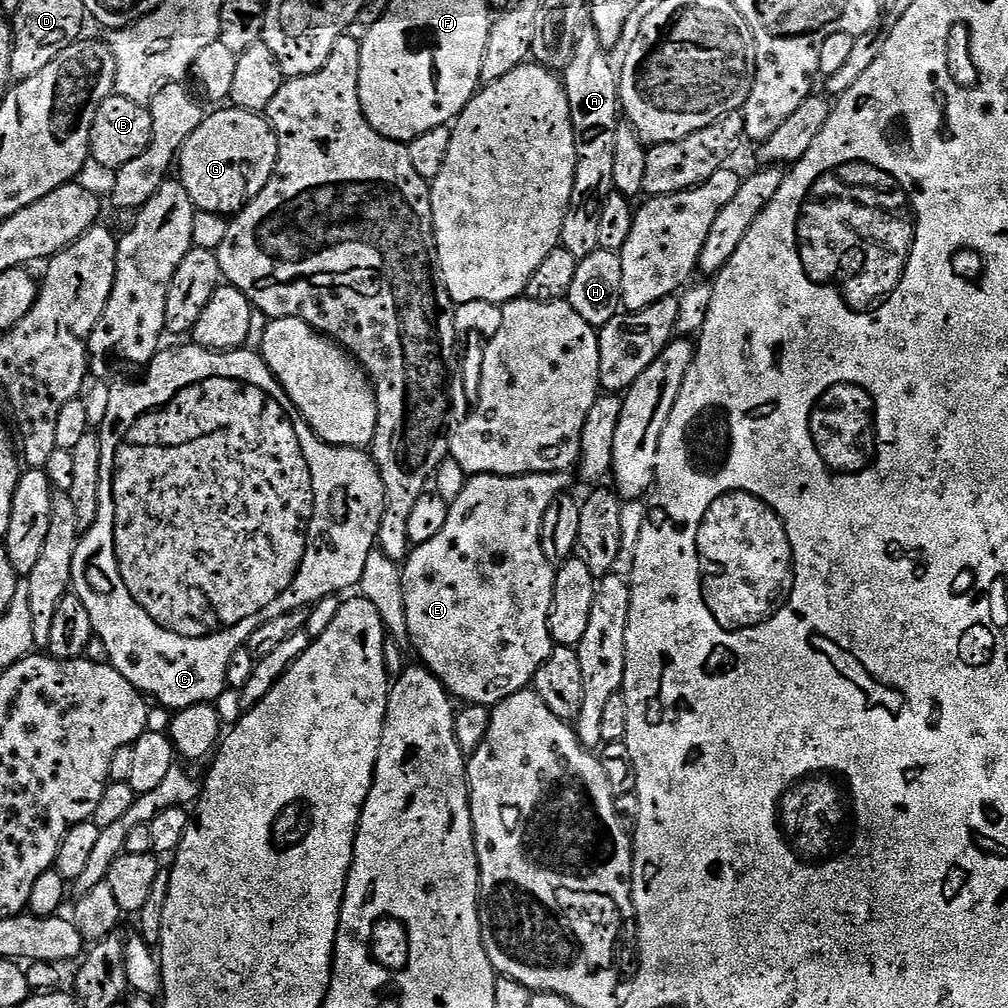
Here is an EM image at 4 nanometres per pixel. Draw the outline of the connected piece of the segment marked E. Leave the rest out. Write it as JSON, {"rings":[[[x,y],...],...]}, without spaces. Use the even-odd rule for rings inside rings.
{"rings":[[[558,472],[543,474],[529,474],[527,476],[474,476],[465,483],[462,494],[451,501],[448,517],[442,530],[425,544],[415,545],[409,551],[407,560],[402,565],[406,626],[415,654],[420,655],[419,663],[427,668],[433,676],[440,679],[441,684],[448,689],[453,697],[466,699],[469,704],[487,704],[495,706],[501,704],[510,694],[525,691],[535,681],[538,666],[546,662],[546,658],[553,650],[552,635],[548,629],[548,619],[552,609],[552,595],[554,594],[554,578],[556,568],[542,554],[540,531],[542,518],[556,497],[565,491],[569,477]]]}

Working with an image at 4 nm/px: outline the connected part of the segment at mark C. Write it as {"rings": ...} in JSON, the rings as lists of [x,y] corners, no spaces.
{"rings":[[[116,387],[109,394],[109,405],[106,408],[104,424],[98,428],[100,445],[102,446],[102,458],[100,459],[100,489],[98,490],[98,518],[94,518],[94,526],[81,535],[74,554],[74,566],[72,567],[71,591],[82,600],[90,614],[90,622],[93,624],[95,636],[106,642],[106,650],[110,650],[112,667],[118,669],[125,678],[141,693],[149,697],[157,696],[159,703],[169,710],[181,710],[193,707],[195,704],[207,704],[219,701],[220,695],[226,691],[225,680],[227,678],[227,664],[231,655],[239,648],[245,647],[244,636],[254,634],[258,626],[270,622],[270,618],[278,618],[278,614],[286,614],[295,608],[306,608],[316,601],[344,594],[347,588],[355,589],[363,576],[363,568],[373,549],[377,547],[376,535],[380,529],[380,520],[384,516],[384,487],[380,477],[380,469],[376,461],[367,451],[359,448],[341,448],[338,444],[325,444],[317,436],[316,432],[304,419],[303,414],[292,406],[288,409],[288,424],[300,443],[300,452],[308,463],[306,476],[312,486],[312,503],[310,505],[310,519],[308,520],[308,545],[306,554],[302,558],[302,566],[286,594],[274,601],[267,611],[255,615],[255,620],[245,621],[241,629],[235,628],[225,636],[213,640],[180,640],[180,636],[168,636],[168,632],[160,632],[156,623],[140,612],[139,608],[129,599],[128,592],[120,583],[117,576],[116,563],[112,556],[112,500],[109,499],[109,473],[112,467],[113,449],[118,441],[118,428],[116,428],[116,414],[118,414],[118,402],[120,394]]]}

